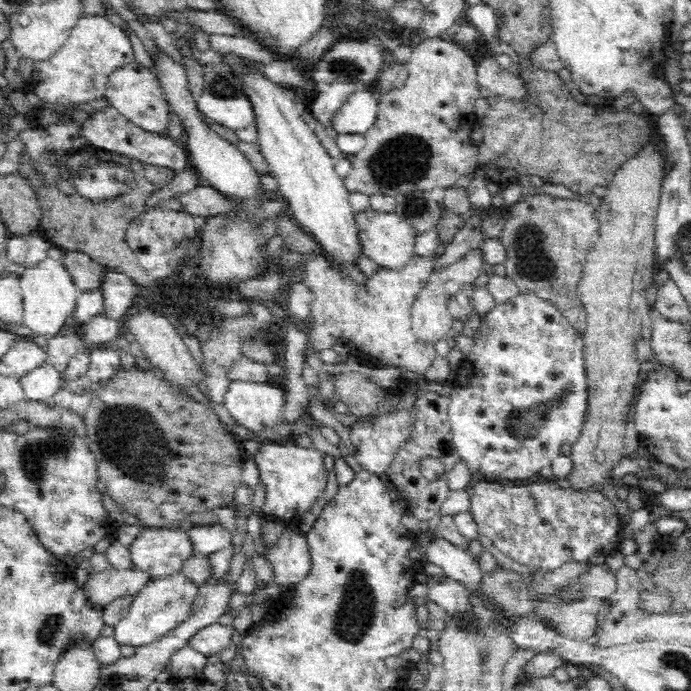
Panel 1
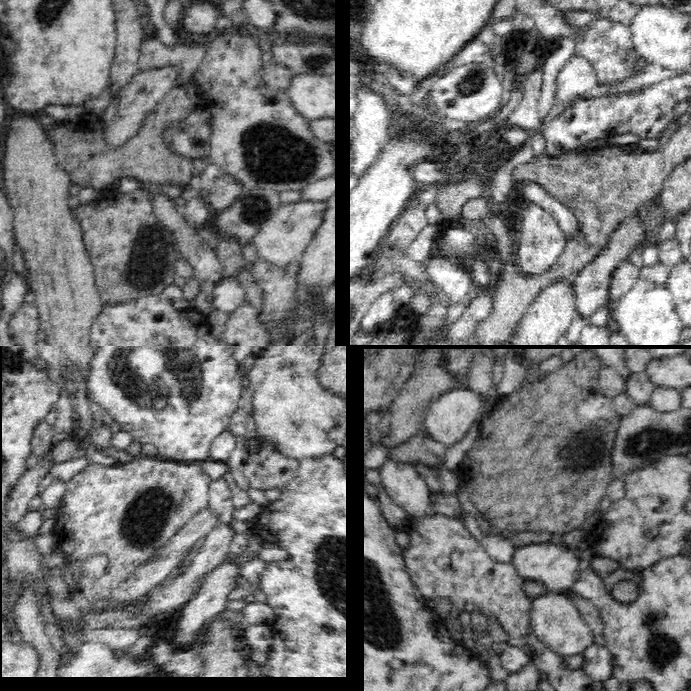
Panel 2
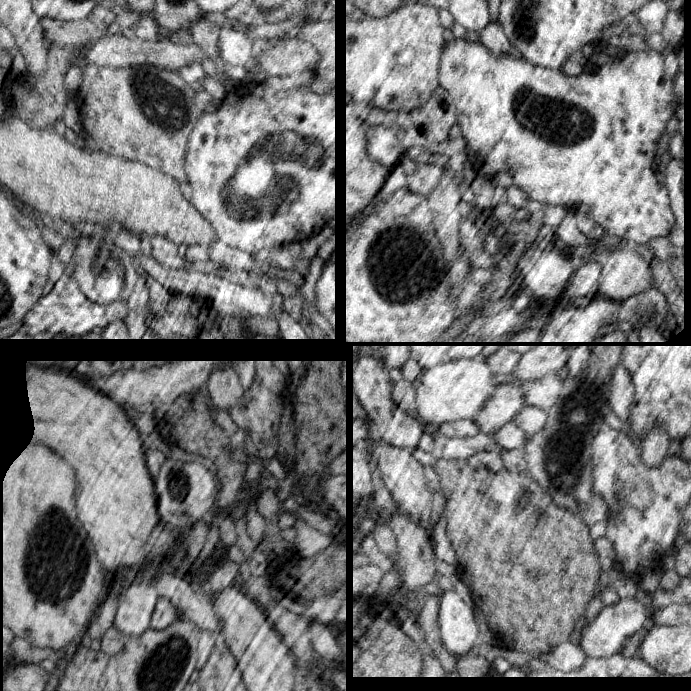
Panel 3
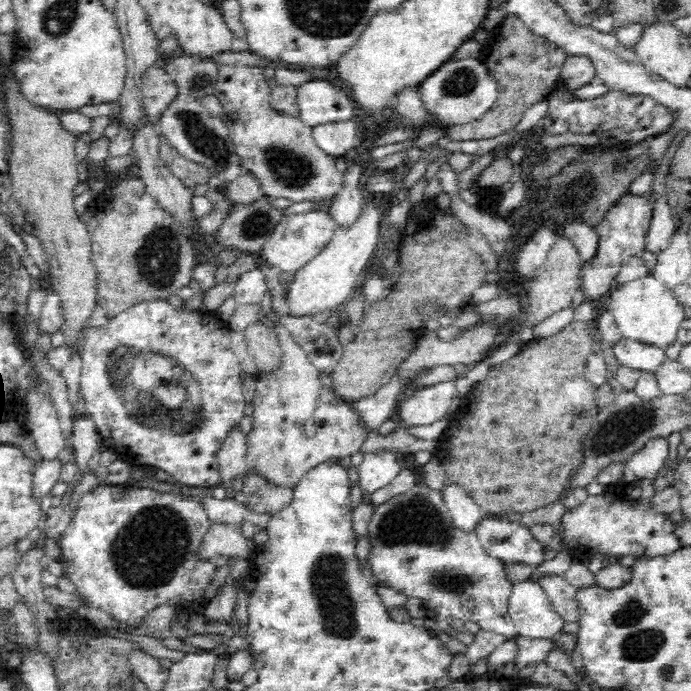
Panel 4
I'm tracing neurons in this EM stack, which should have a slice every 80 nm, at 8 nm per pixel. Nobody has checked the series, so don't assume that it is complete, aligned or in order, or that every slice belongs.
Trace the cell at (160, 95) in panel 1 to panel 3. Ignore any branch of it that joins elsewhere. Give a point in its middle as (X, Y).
(224, 390)

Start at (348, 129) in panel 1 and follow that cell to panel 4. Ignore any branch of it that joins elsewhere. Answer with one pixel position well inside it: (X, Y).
(320, 103)

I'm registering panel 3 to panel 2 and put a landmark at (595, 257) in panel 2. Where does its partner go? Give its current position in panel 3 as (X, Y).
(375, 422)

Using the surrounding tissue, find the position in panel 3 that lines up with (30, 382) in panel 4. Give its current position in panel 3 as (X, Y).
(206, 291)

